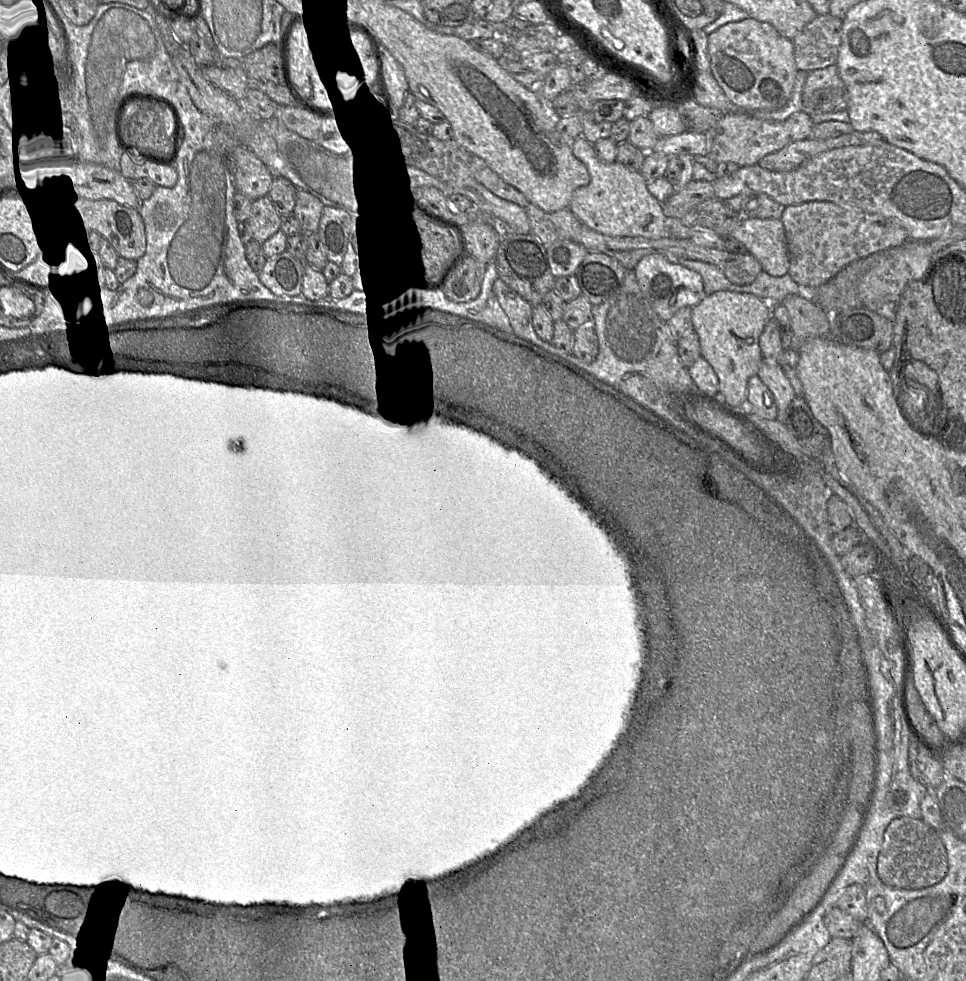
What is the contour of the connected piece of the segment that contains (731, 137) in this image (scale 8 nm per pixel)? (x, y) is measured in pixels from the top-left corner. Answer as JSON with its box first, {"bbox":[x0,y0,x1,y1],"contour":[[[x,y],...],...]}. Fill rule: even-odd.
{"bbox":[707,111,814,167],"contour":[[[741,111],[726,112],[707,132],[709,156],[718,164],[733,162],[740,167],[758,164],[764,156],[776,152],[792,142],[808,139],[814,127],[809,114],[796,112],[782,121],[762,120]]]}

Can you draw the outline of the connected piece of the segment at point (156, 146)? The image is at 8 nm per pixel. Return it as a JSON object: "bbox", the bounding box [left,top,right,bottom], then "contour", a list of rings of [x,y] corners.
{"bbox":[120,100,175,156],"contour":[[[133,100],[126,104],[120,119],[124,141],[143,152],[169,156],[175,144],[173,111],[148,100]]]}

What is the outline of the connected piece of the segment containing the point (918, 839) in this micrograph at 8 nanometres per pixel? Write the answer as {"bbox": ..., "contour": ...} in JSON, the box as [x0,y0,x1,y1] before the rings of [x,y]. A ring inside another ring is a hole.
{"bbox":[877,816,947,889],"contour":[[[906,816],[889,823],[877,861],[877,874],[884,884],[901,889],[922,889],[942,881],[947,871],[947,852],[938,830],[921,819]]]}

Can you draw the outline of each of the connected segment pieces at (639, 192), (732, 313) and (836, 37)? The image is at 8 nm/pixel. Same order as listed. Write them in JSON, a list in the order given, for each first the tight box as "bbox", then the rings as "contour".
[{"bbox":[569,136,669,239],"contour":[[[584,136],[571,142],[572,152],[582,161],[591,181],[577,188],[572,195],[569,208],[589,228],[613,237],[642,236],[650,239],[669,234],[669,219],[660,203],[648,190],[647,181],[640,171],[631,170],[622,163],[605,163],[596,153],[594,144]]]},{"bbox":[692,291,772,407],"contour":[[[717,291],[692,307],[694,331],[698,334],[702,357],[713,367],[719,379],[719,395],[733,407],[747,401],[748,380],[757,375],[763,361],[759,337],[772,317],[772,307],[754,294]]]},{"bbox":[791,14,842,72],"contour":[[[830,14],[818,15],[791,40],[798,70],[810,72],[836,64],[842,24],[842,19]]]}]

